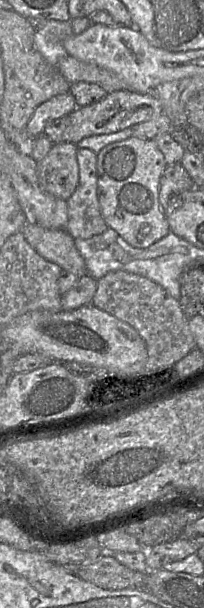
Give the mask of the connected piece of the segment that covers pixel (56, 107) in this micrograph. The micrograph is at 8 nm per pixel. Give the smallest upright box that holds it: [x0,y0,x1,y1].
[26,92,77,139]

